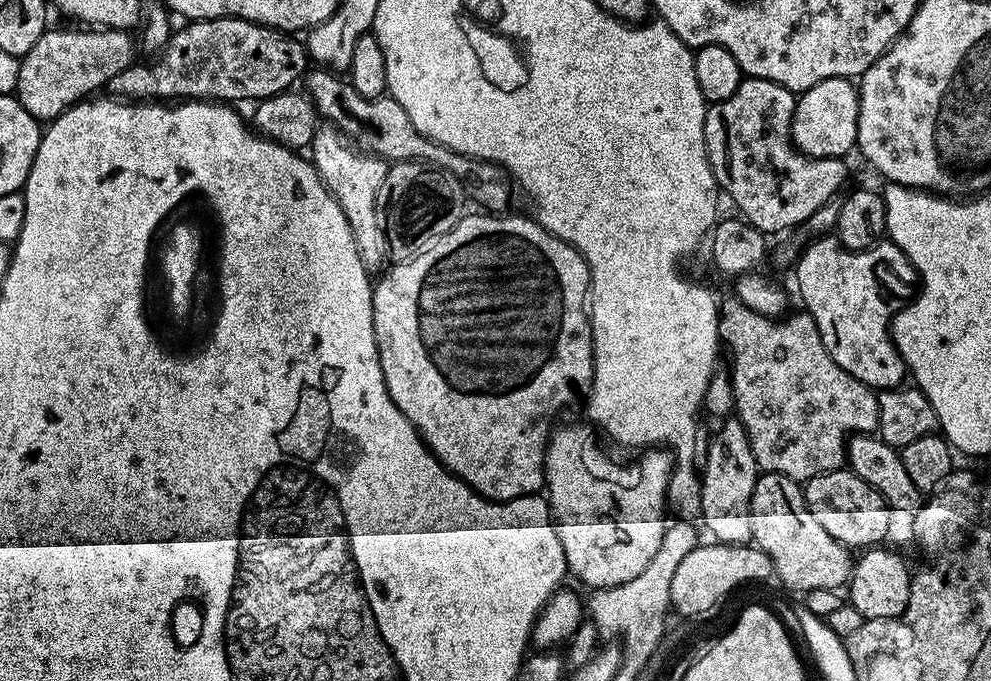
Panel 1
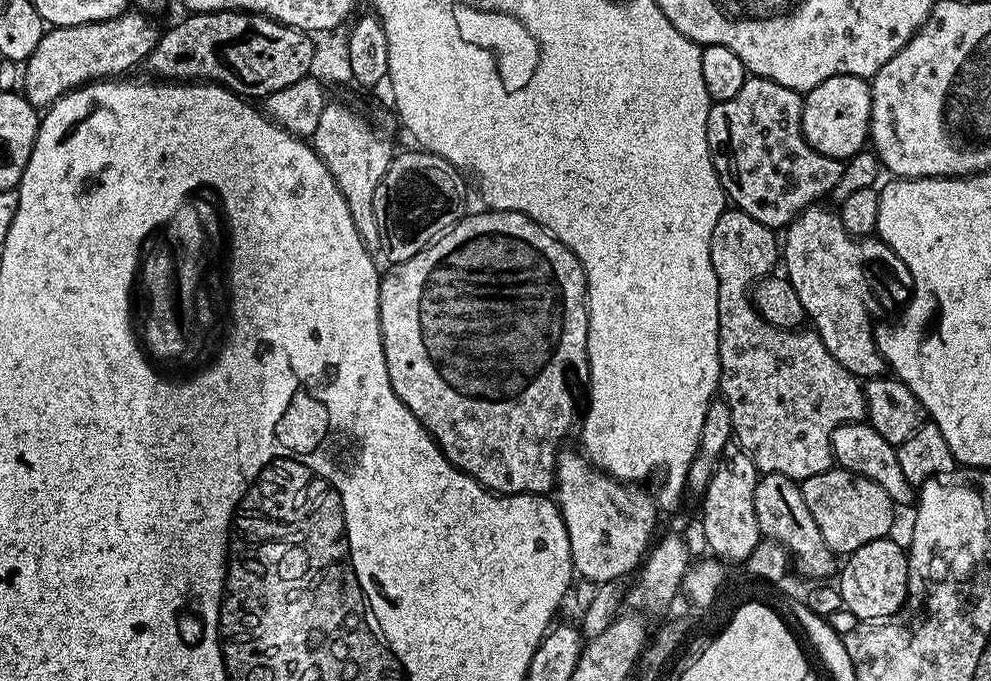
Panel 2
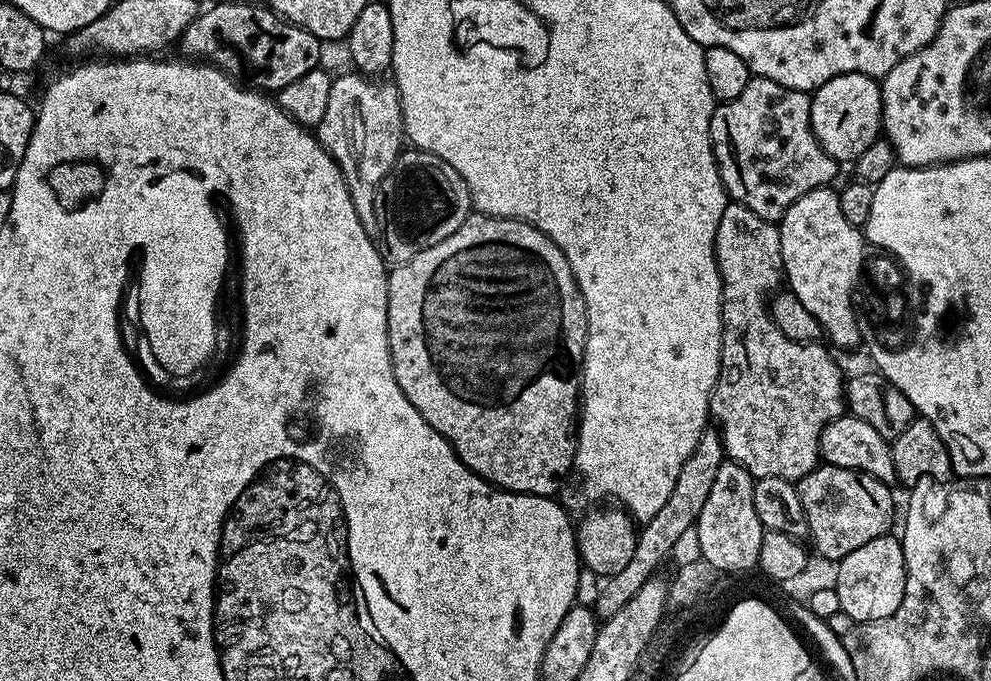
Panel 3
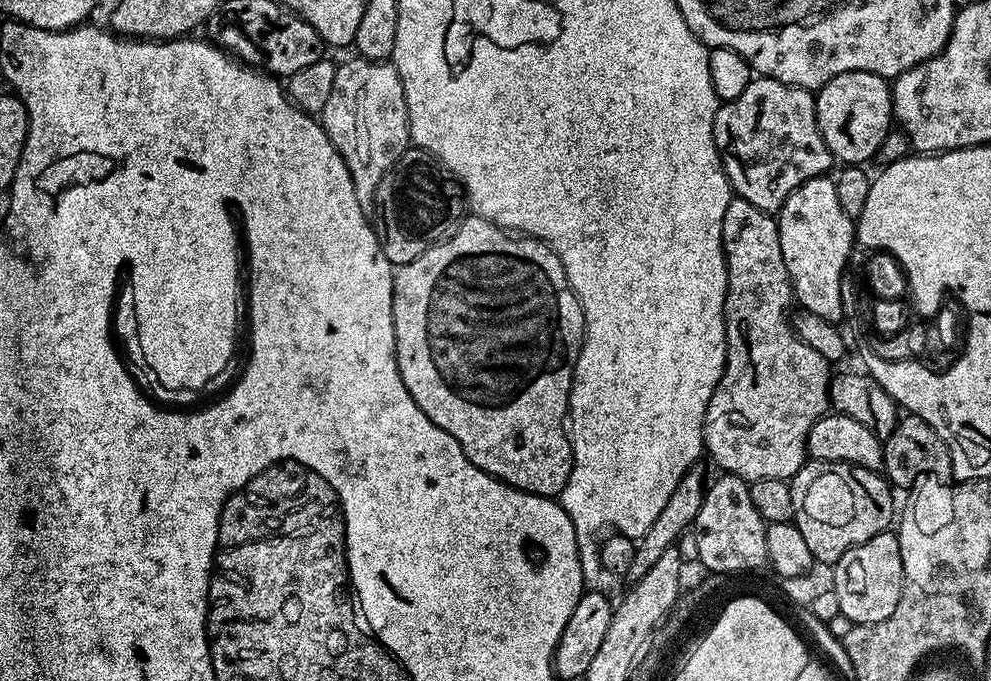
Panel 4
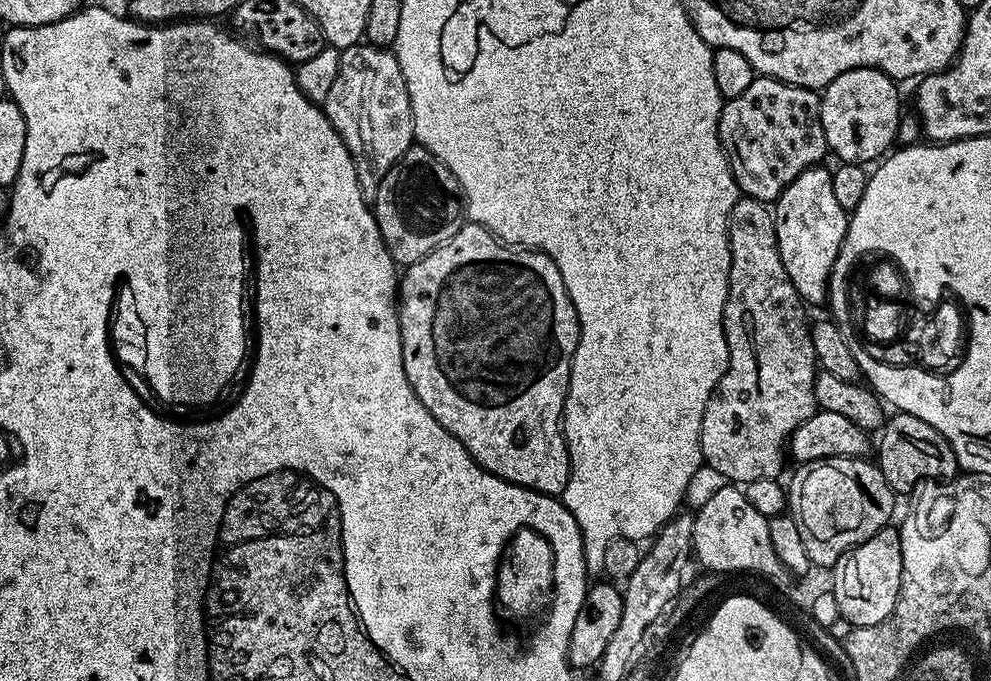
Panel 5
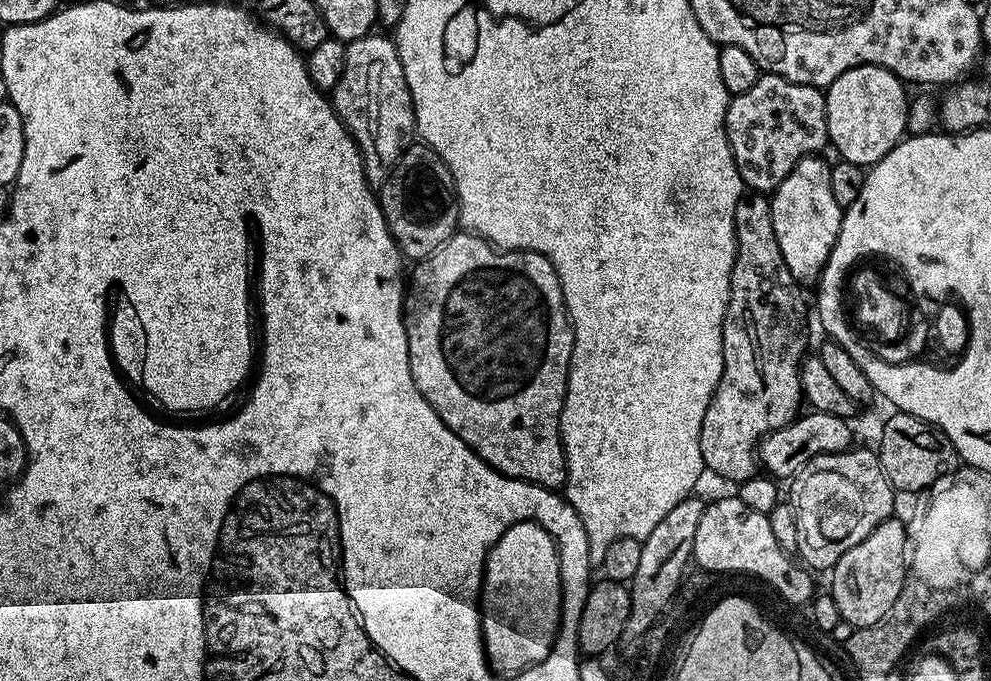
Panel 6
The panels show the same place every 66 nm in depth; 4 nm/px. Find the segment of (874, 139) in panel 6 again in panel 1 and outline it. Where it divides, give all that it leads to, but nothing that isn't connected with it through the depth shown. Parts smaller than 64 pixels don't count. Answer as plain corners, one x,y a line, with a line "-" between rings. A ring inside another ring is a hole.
826,78
826,82
818,82
818,86
810,86
810,90
799,93
796,109
792,115
792,143
805,156
814,159
834,159
847,157
848,151
856,148
858,138
858,106
860,94
857,85
848,78

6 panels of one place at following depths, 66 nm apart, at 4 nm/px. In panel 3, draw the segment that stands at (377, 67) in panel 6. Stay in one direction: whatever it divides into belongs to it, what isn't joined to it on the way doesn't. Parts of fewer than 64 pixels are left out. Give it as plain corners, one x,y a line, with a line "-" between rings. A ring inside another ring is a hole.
348,70
345,76
337,75
330,86
326,115
314,129
320,145
334,158
338,170
342,170
346,190
350,190
350,202
354,202
354,214
358,214
358,222
370,234
378,233
378,218
374,218
378,186
406,144
400,92
395,83
380,83
384,82
355,70

